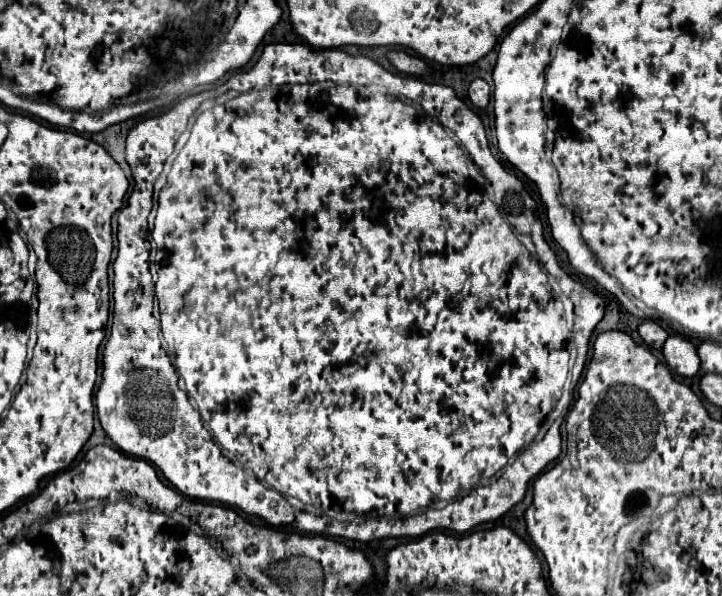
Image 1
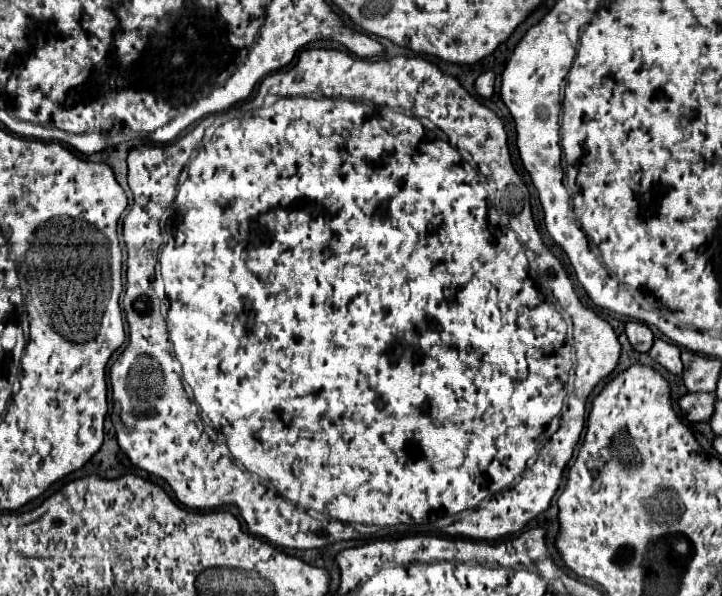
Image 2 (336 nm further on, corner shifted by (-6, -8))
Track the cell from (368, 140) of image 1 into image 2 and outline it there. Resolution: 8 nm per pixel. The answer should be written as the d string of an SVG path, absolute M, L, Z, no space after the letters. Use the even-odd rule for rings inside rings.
M305 49L305 51L301 51L297 63L291 65L291 69L271 73L261 81L257 95L247 103L246 107L249 108L249 111L245 111L245 113L243 113L241 117L237 117L237 119L232 119L230 111L211 114L202 119L191 133L183 135L181 139L177 139L177 141L169 143L169 145L141 145L141 147L131 149L131 153L129 153L129 157L127 157L127 165L129 165L129 187L131 187L131 193L133 193L133 207L131 207L131 211L127 213L127 217L125 217L125 221L123 221L123 237L125 237L125 245L127 245L127 253L129 253L129 259L127 259L127 287L125 287L125 297L123 297L123 311L125 311L127 323L129 323L129 345L125 347L125 351L121 353L121 357L115 361L115 365L111 367L111 389L113 391L113 413L111 413L111 421L113 421L115 431L117 431L119 447L123 449L123 453L131 459L131 463L133 463L135 467L139 467L139 469L143 469L143 471L147 471L147 473L151 473L151 475L157 475L157 477L165 479L165 481L171 485L171 489L173 489L173 493L177 495L177 499L179 499L185 507L199 509L199 511L205 511L205 509L209 511L209 509L219 509L219 507L225 507L225 505L233 505L235 509L239 509L241 517L247 521L247 527L249 527L249 531L251 531L253 535L265 537L269 543L279 545L279 547L289 547L289 549L313 549L313 547L325 547L325 545L331 545L331 543L343 541L343 539L360 539L360 536L361 539L366 539L376 537L380 534L380 538L386 538L394 532L395 535L402 534L401 531L409 531L409 533L441 533L443 535L451 535L451 537L463 535L463 537L467 537L467 539L495 541L495 539L501 539L501 537L505 537L505 535L511 535L511 533L521 531L531 519L535 519L539 513L543 513L543 511L549 507L549 503L551 503L555 491L559 489L559 483L561 483L561 479L563 479L563 471L565 471L569 459L573 457L573 447L577 445L579 435L581 435L581 429L583 429L583 421L585 421L585 419L583 419L583 415L585 415L585 401L587 401L589 393L591 393L605 377L609 377L609 375L613 373L613 369L617 367L619 355L621 355L621 345L619 345L619 341L617 341L617 337L615 337L613 327L611 327L607 321L603 321L599 315L595 315L593 311L585 309L585 307L579 303L579 298L574 291L569 277L567 277L563 265L559 263L559 259L557 259L557 257L545 247L545 243L541 241L541 235L539 235L539 231L537 231L537 227L535 227L535 221L533 221L527 185L521 181L521 177L519 177L519 173L515 171L513 161L511 161L511 153L509 153L509 147L507 147L507 133L505 133L503 121L501 121L489 107L485 107L485 105L479 103L475 97L471 97L471 95L461 87L461 83L459 83L455 77L441 73L441 69L439 69L437 65L425 61L423 57L403 57L403 55L399 55L399 57L391 57L391 59L377 59L377 61L371 61L371 59L361 59L361 57L355 57L355 55L351 55L351 53L335 51L335 49ZM303 71L305 71L305 73L303 73ZM269 93L277 95L281 97L281 99L279 99L275 105L271 105L271 107L261 107L264 104L265 97ZM329 97L341 97L341 99L329 99ZM421 119L431 121L439 131L443 131L443 133L447 135L447 139L443 139L443 137L441 137L439 133L435 133L433 129L425 127L425 125L421 123ZM197 149L199 149L199 151L197 151ZM193 151L196 151L195 154L193 154ZM461 151L467 151L467 155L469 155L471 159L463 159ZM189 157L191 157L190 160ZM185 163L187 163L186 166ZM473 165L475 165L475 167L473 167ZM485 183L489 183L489 185L485 185ZM489 187L493 189L493 193L495 193L495 197L497 197L499 201L495 201L495 197L491 195ZM251 191L253 191L253 193L251 193ZM173 199L175 199L175 201L173 201ZM172 203L173 215L171 215L170 227L167 222L170 214L167 213ZM245 209L249 211L249 219L245 216ZM501 209L509 215L509 219L507 219L507 215L505 215ZM509 221L511 221L511 227L509 227ZM515 233L517 233L517 235L515 235ZM517 237L519 237L519 239L517 239ZM521 241L523 241L525 245L523 245ZM221 247L225 247L225 249L221 249ZM529 265L531 270L533 270L533 276L529 273ZM536 269L537 271L545 271L539 280L536 279ZM137 297L149 297L149 299L151 299L151 309L149 309L147 313L135 313L133 301L135 301ZM555 297L557 297L557 299ZM563 316L571 316L571 319L573 319L573 342L577 365L575 365L575 389L573 394L567 399L568 408L561 413L563 399L565 399L565 383L567 383L567 377L569 377L569 369L573 368L571 346L565 345L567 325L565 325ZM123 379L125 380L123 381ZM559 413L561 413L561 425L559 425L559 429L557 429L555 435L550 437L549 441L544 444L536 462L533 464L533 467L531 467L531 471L527 470L525 474L523 473L523 475L521 475L521 471L523 471L525 465L527 465L527 459L537 451L537 445L539 445L541 435L545 433L549 421L551 421L555 415L559 415ZM201 417L205 419L205 423ZM223 443L225 443L229 449L227 449ZM229 451L233 451L233 455L231 455ZM233 457L236 459L236 464ZM251 471L253 471L253 473L251 473ZM259 475L261 475L263 479L261 479ZM517 475L521 475L519 483L509 485ZM265 479L267 479L277 491L273 491L273 487L271 487L269 483L265 483ZM507 485L509 485L509 487L507 487ZM501 487L503 487L503 489L501 489ZM277 493L279 493L279 495L277 495ZM493 493L497 493L497 495L493 495ZM281 495L285 495L285 497L281 497ZM487 495L489 495L489 497L487 497ZM485 497L487 497L487 499L485 499ZM287 499L289 499L291 503L289 503ZM482 499L485 499L485 511L482 511ZM295 503L297 503L297 505L295 505ZM301 509L304 509L304 511L301 511ZM329 517L331 517L331 519L329 519ZM337 519L341 519L343 523L337 521ZM345 523L348 524L349 527L345 527ZM397 523L399 523L399 525L397 525ZM405 523L409 523L409 525L405 525ZM417 523L427 523L427 525L417 525ZM415 525L417 525L417 527L415 527Z

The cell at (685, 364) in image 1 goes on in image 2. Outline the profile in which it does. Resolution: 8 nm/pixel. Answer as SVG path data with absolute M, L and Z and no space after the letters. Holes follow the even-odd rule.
M655 339L653 347L649 349L649 357L653 361L657 361L661 367L665 367L669 373L679 375L683 371L683 365L681 365L681 359L679 359L679 347L669 343L669 341Z

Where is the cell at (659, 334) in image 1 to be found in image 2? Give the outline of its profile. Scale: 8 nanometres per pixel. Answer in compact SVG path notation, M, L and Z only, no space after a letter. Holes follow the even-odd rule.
M635 321L625 323L625 335L627 335L629 343L641 353L647 353L651 349L651 345L653 345L653 333L643 323L635 323Z

